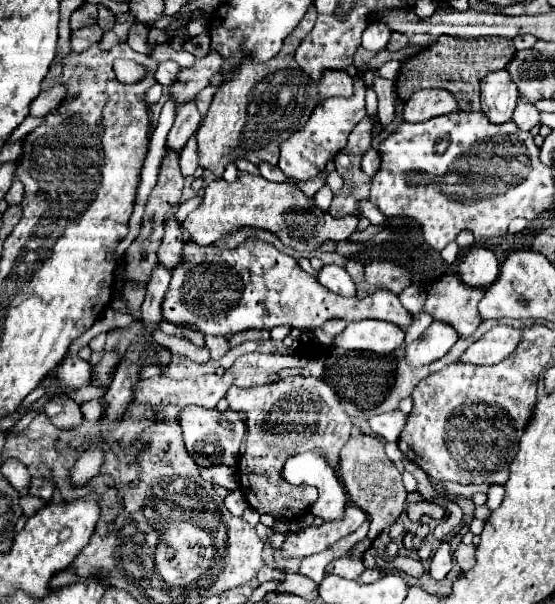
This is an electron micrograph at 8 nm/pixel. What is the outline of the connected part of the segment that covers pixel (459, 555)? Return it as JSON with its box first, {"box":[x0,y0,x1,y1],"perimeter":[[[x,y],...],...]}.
{"box":[453,544,475,570],"perimeter":[[[459,544],[457,550],[453,552],[453,556],[455,556],[457,564],[461,566],[461,570],[471,570],[475,566],[475,546],[473,544],[469,544],[469,546]]]}

